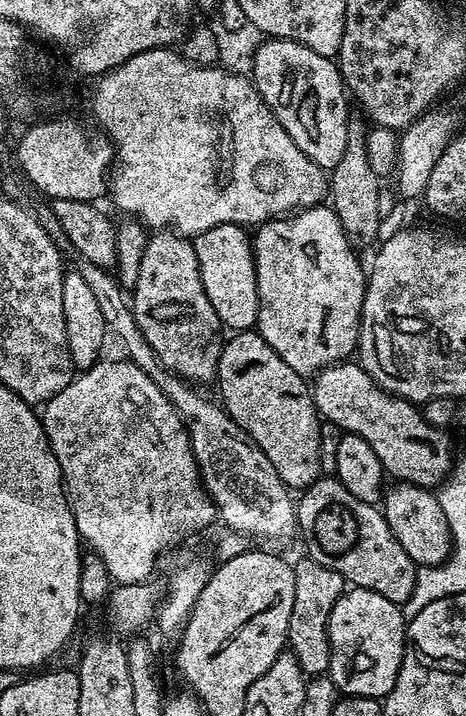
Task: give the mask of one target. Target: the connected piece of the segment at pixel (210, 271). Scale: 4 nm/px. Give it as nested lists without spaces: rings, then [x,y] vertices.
[[[219,224],[195,237],[198,266],[202,286],[210,305],[228,330],[255,329],[258,318],[258,290],[256,289],[256,259],[252,242],[239,224]]]

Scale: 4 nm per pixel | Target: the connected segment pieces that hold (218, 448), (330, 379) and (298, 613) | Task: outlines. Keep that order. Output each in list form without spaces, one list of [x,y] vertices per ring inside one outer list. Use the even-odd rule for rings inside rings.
[[[92,270],[90,272],[85,277],[88,286],[92,287],[94,294],[96,294],[100,312],[102,312],[105,320],[104,335],[99,353],[101,359],[108,361],[129,359],[132,364],[138,365],[140,370],[145,371],[150,380],[167,395],[168,401],[175,406],[184,420],[184,427],[187,428],[188,436],[191,438],[191,448],[194,450],[196,464],[200,468],[201,483],[216,506],[219,519],[224,520],[227,523],[225,525],[231,531],[241,532],[252,538],[256,536],[260,540],[280,542],[288,539],[291,535],[294,536],[297,529],[295,501],[291,491],[278,477],[277,470],[271,465],[270,458],[267,458],[266,454],[262,453],[257,443],[234,422],[219,403],[210,402],[198,394],[195,391],[197,389],[186,383],[181,376],[176,375],[171,370],[167,370],[152,347],[149,346],[147,340],[145,340],[145,336],[139,326],[137,326],[127,295],[118,286],[117,279],[104,270]]]
[[[359,363],[331,364],[329,368],[316,373],[311,389],[312,401],[316,404],[317,413],[327,423],[335,424],[345,433],[366,438],[366,442],[370,442],[370,450],[378,454],[385,473],[393,481],[417,484],[419,488],[435,489],[449,475],[448,440],[443,436],[445,433],[428,422],[423,411],[413,401],[403,400],[400,396],[394,396],[391,392],[380,388],[374,382],[374,378],[370,378],[370,374],[366,374],[366,370],[360,367]]]
[[[307,558],[295,561],[292,573],[294,574],[294,610],[290,614],[287,647],[305,674],[309,677],[319,676],[327,673],[330,662],[328,641],[330,610],[346,590],[346,581],[330,566],[322,566]]]

